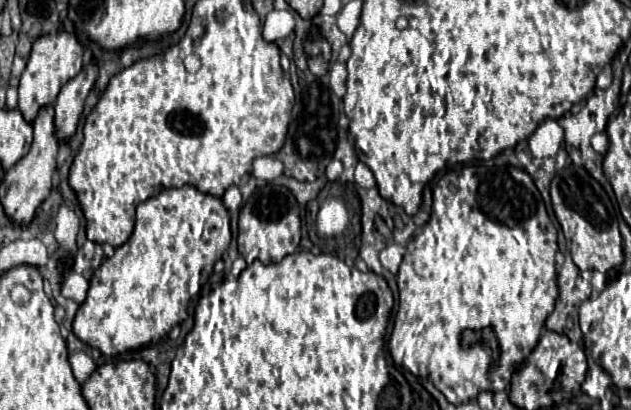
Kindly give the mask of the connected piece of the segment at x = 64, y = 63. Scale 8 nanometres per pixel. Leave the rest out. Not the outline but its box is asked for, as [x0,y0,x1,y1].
[18,32,84,122]

